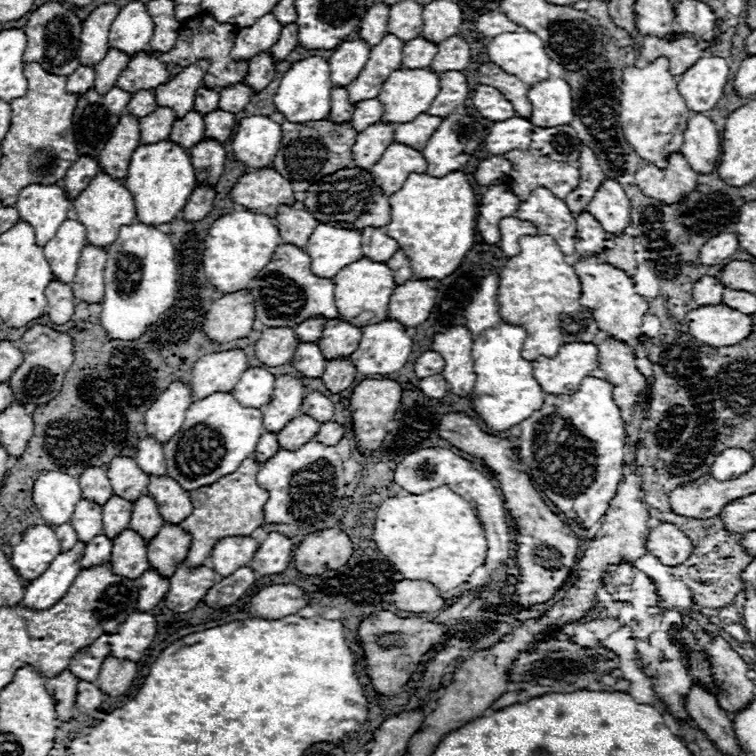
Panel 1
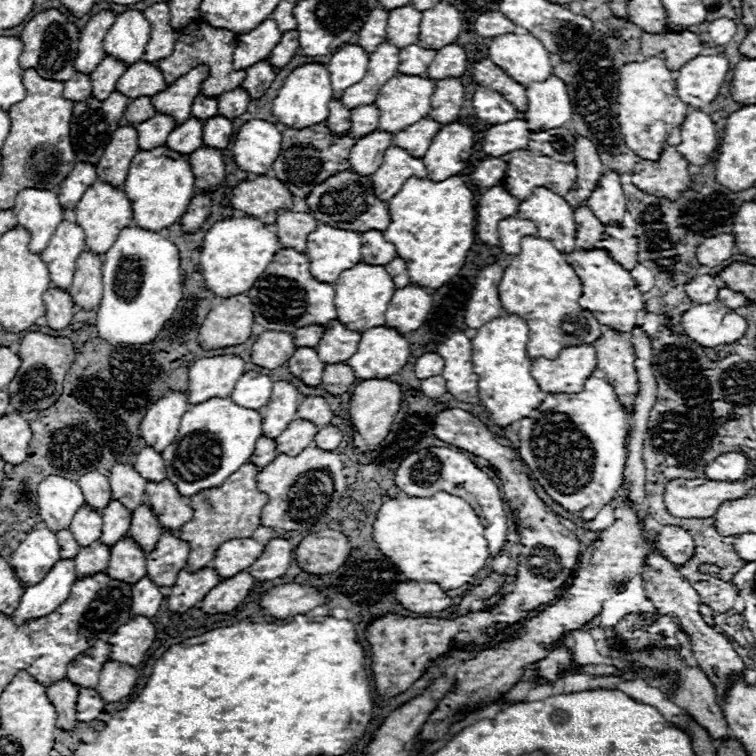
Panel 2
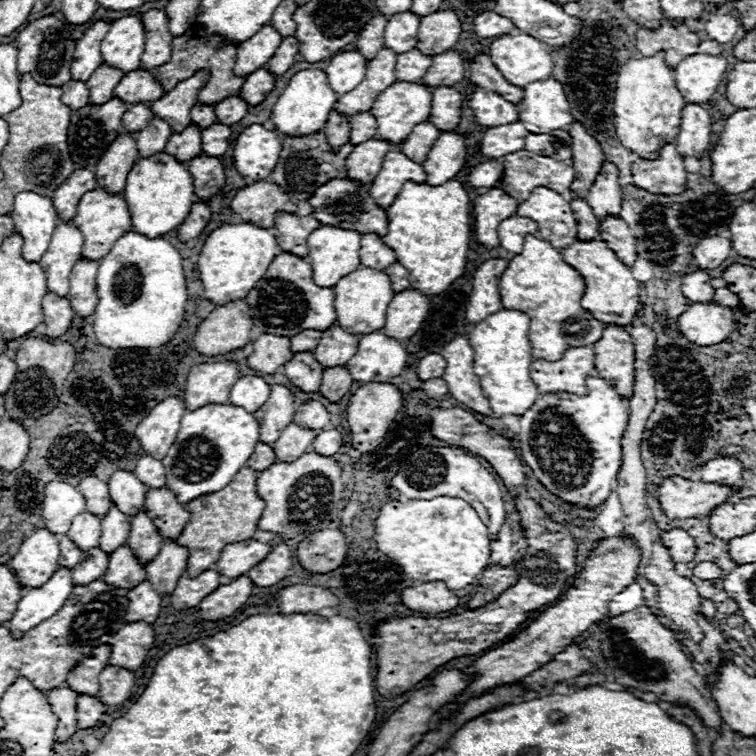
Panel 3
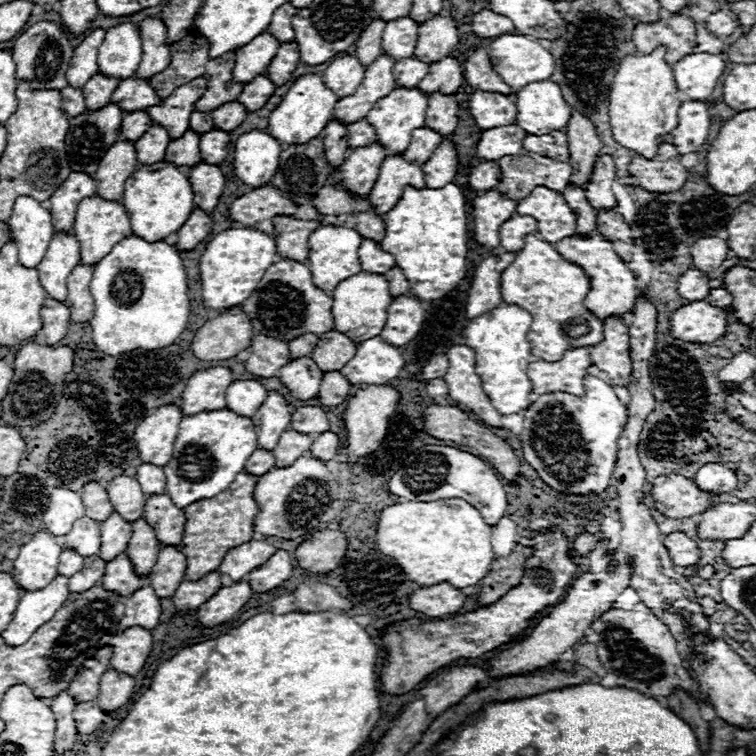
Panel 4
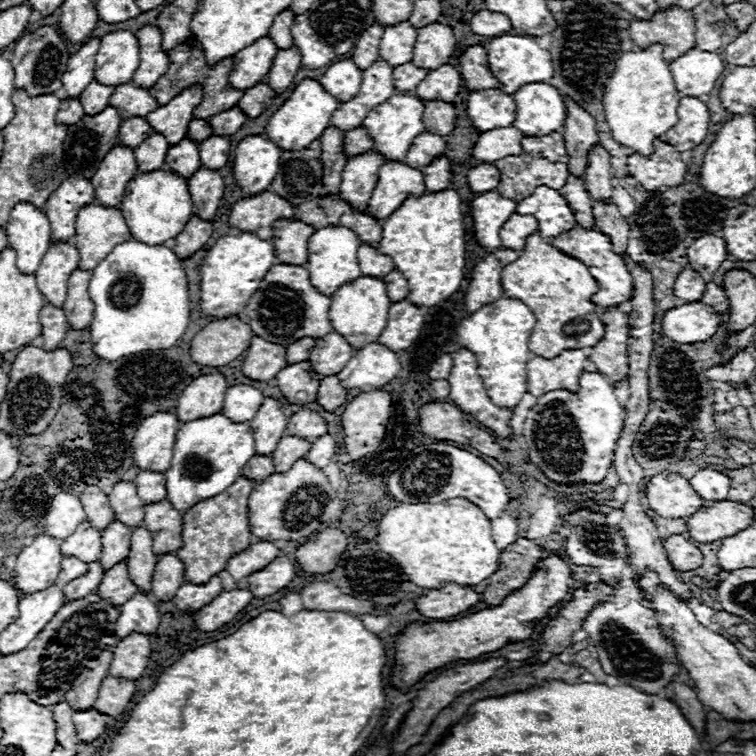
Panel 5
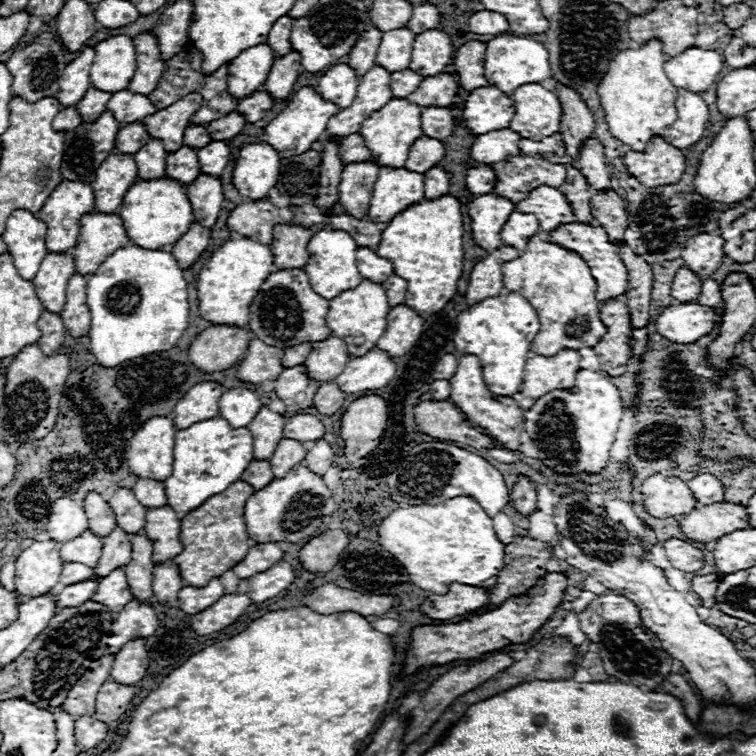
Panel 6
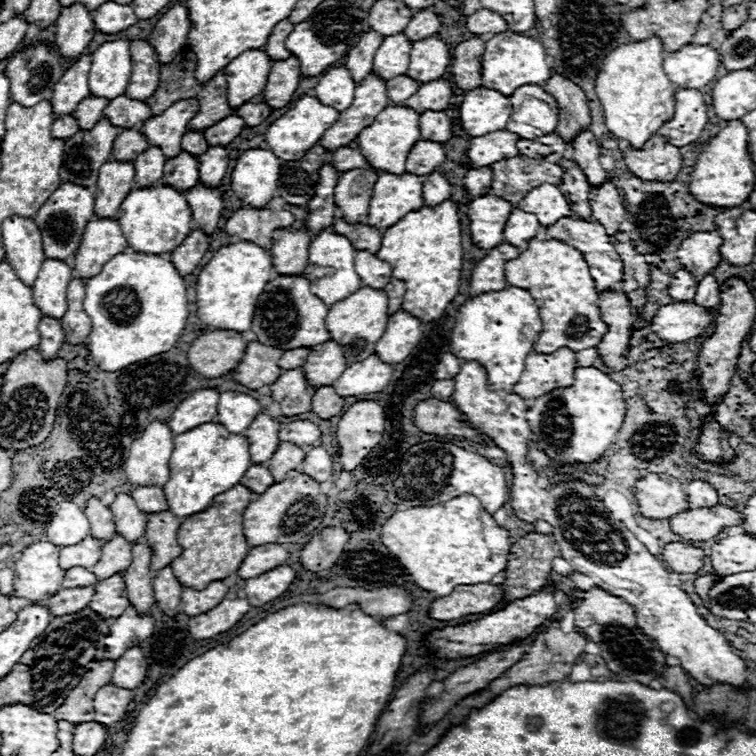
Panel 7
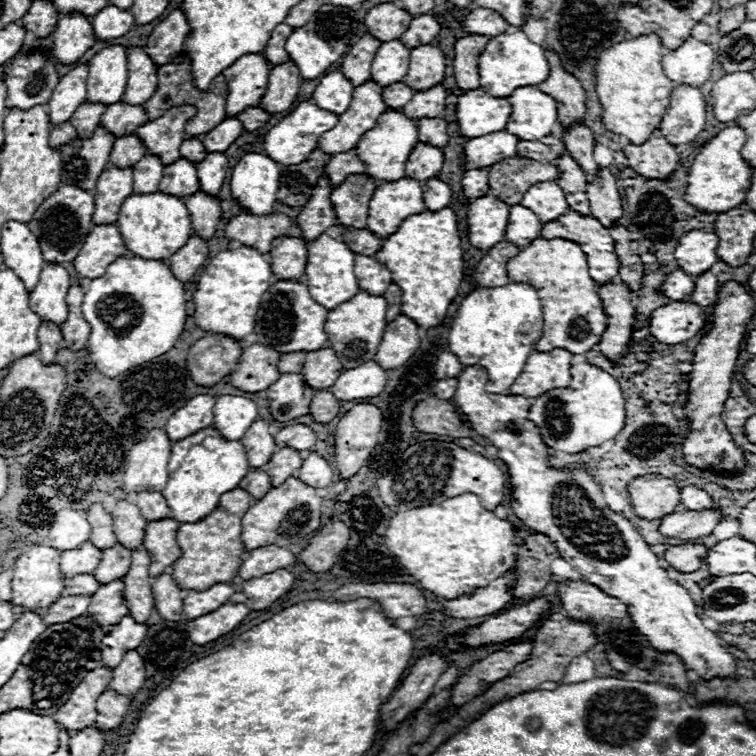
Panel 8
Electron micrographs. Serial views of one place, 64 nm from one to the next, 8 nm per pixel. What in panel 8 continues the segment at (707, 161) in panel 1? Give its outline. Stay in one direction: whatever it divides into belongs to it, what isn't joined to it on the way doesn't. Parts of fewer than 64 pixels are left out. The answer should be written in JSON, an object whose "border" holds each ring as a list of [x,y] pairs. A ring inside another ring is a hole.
{"border":[[[680,84],[672,90],[670,108],[660,122],[660,132],[670,144],[688,144],[706,122],[706,102],[696,86]]]}

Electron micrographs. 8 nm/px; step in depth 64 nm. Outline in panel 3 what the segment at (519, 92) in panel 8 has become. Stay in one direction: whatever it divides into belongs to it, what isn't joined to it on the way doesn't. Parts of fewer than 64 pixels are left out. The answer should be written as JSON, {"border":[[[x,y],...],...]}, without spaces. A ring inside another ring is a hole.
{"border":[[[548,78],[524,86],[524,98],[518,106],[518,120],[532,134],[562,130],[572,122],[572,112],[558,80]]]}

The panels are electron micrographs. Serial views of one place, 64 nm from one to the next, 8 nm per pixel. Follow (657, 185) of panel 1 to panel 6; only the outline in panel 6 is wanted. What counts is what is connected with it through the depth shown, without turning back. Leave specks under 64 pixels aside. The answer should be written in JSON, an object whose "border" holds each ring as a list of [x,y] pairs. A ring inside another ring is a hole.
{"border":[[[652,136],[644,152],[626,152],[628,172],[642,184],[676,184],[684,174],[684,156],[662,136]]]}

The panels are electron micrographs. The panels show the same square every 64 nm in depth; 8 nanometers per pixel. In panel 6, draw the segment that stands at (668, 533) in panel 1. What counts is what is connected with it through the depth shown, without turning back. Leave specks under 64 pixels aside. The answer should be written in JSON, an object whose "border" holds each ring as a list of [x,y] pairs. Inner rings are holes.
{"border":[[[670,538],[668,542],[664,542],[664,550],[666,550],[666,556],[668,556],[670,564],[676,570],[696,572],[696,570],[700,570],[704,566],[704,554],[702,554],[702,550],[694,548],[692,544],[688,544],[684,540]]]}

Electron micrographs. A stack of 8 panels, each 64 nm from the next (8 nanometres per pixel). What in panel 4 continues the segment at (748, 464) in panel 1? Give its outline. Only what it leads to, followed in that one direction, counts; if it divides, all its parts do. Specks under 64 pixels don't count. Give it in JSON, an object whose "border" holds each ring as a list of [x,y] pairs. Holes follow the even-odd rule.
{"border":[[[706,464],[696,472],[694,482],[700,490],[716,492],[718,496],[722,496],[730,492],[738,480],[734,470],[730,470],[726,464]]]}

